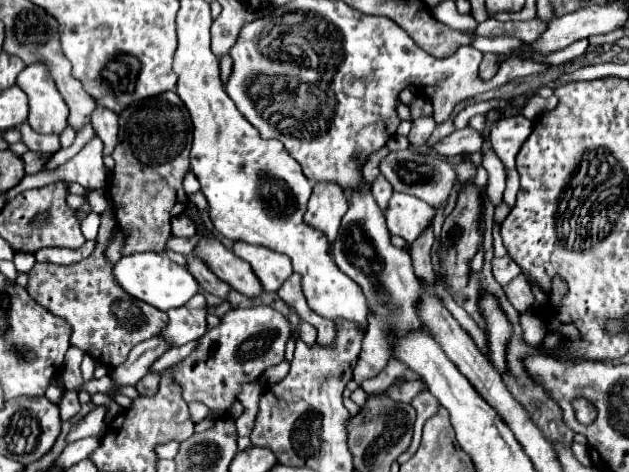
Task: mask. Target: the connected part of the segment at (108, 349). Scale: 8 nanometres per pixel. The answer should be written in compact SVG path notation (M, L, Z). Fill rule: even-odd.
M105 209L101 213L97 249L87 259L73 265L35 263L35 267L27 273L27 293L31 293L39 305L51 309L51 313L67 319L73 329L71 343L105 367L119 367L127 359L131 347L155 337L167 325L167 313L123 293L123 289L115 285L111 277L111 263L103 257L103 249L107 247L115 225L117 221L113 209Z

